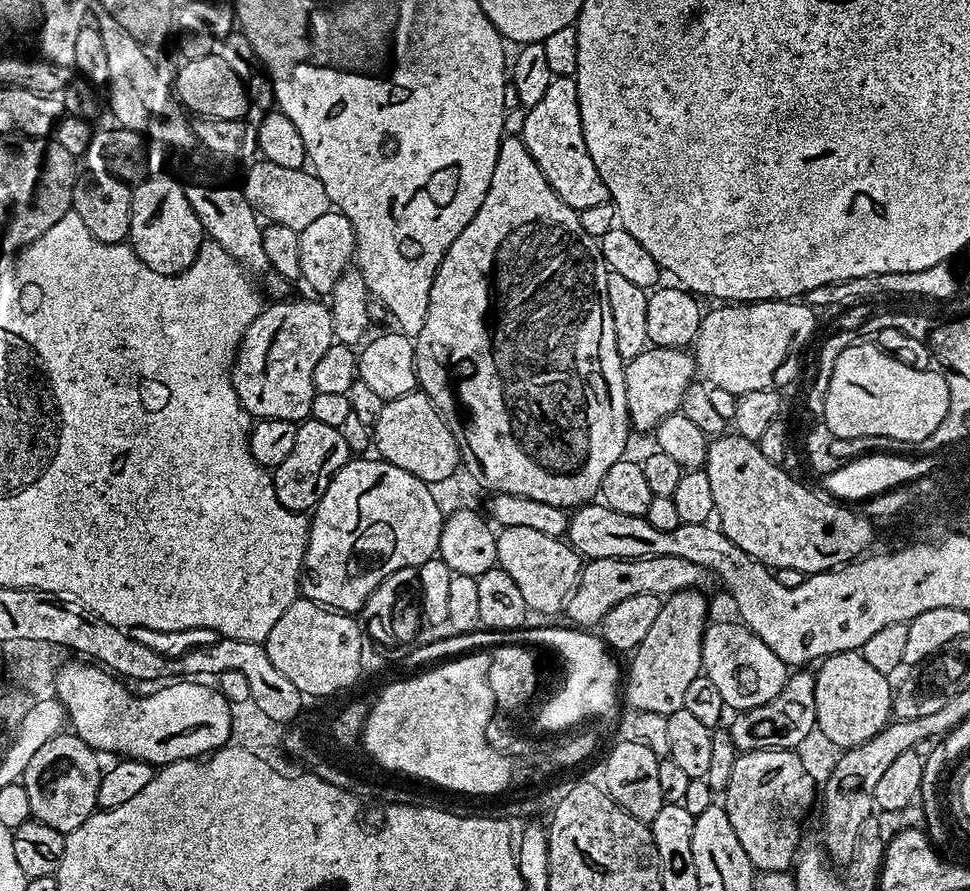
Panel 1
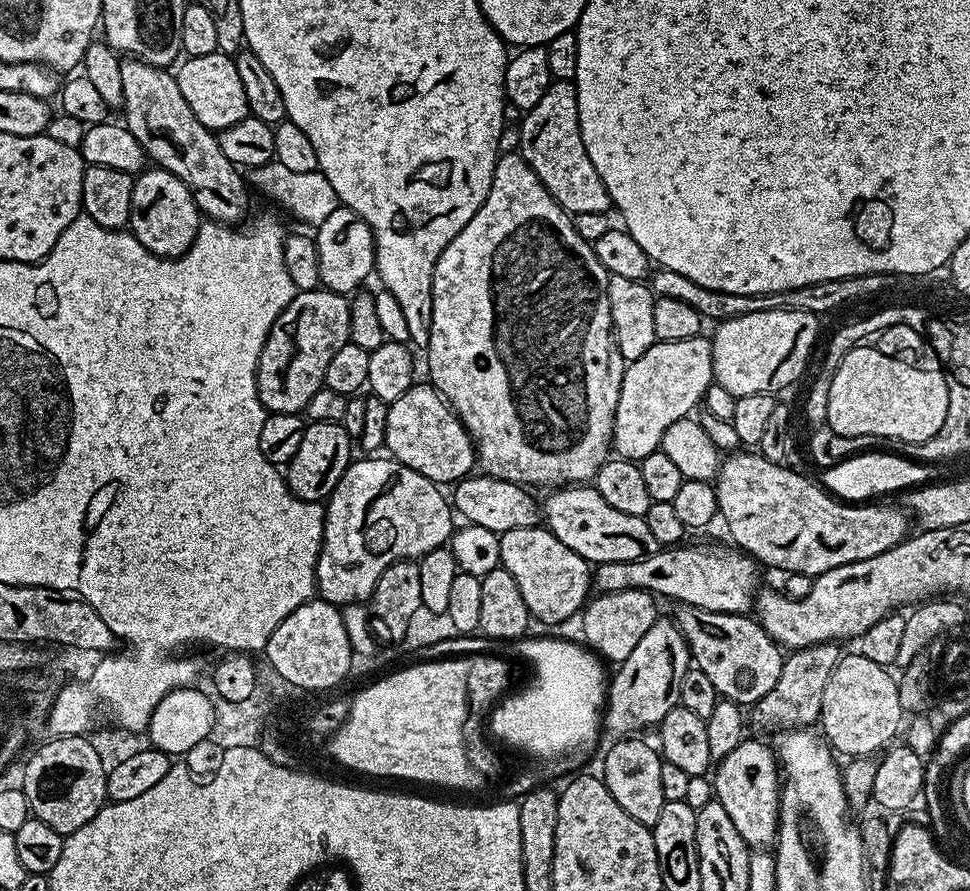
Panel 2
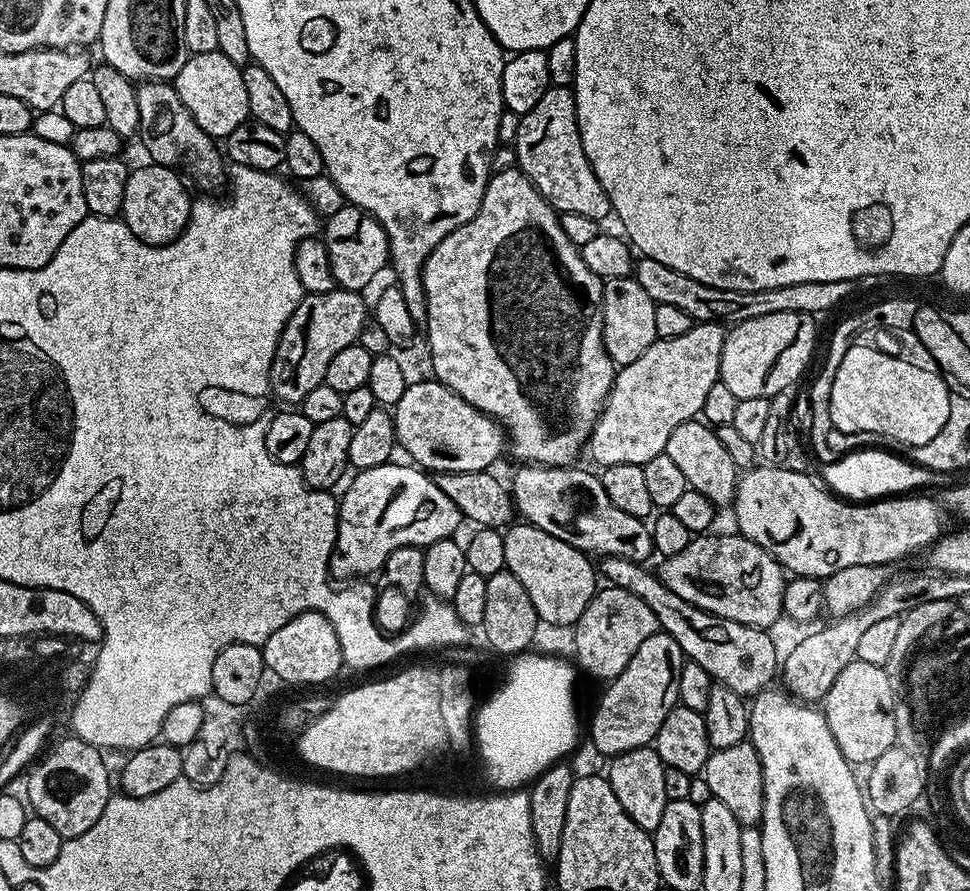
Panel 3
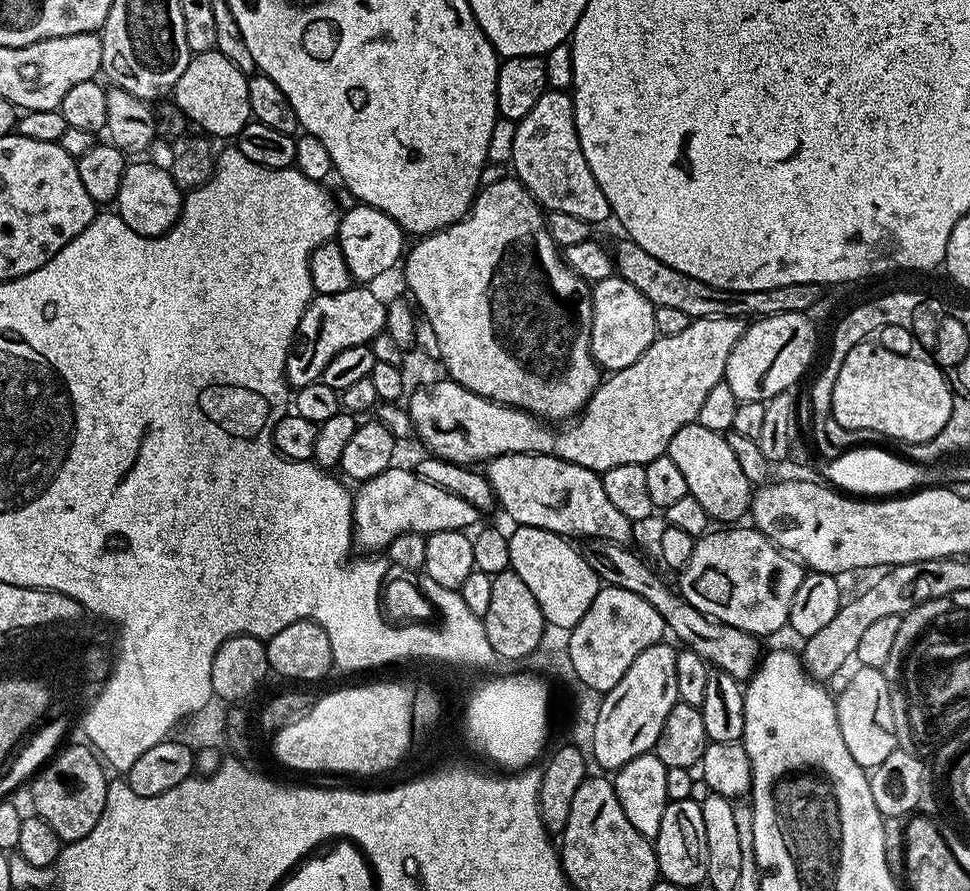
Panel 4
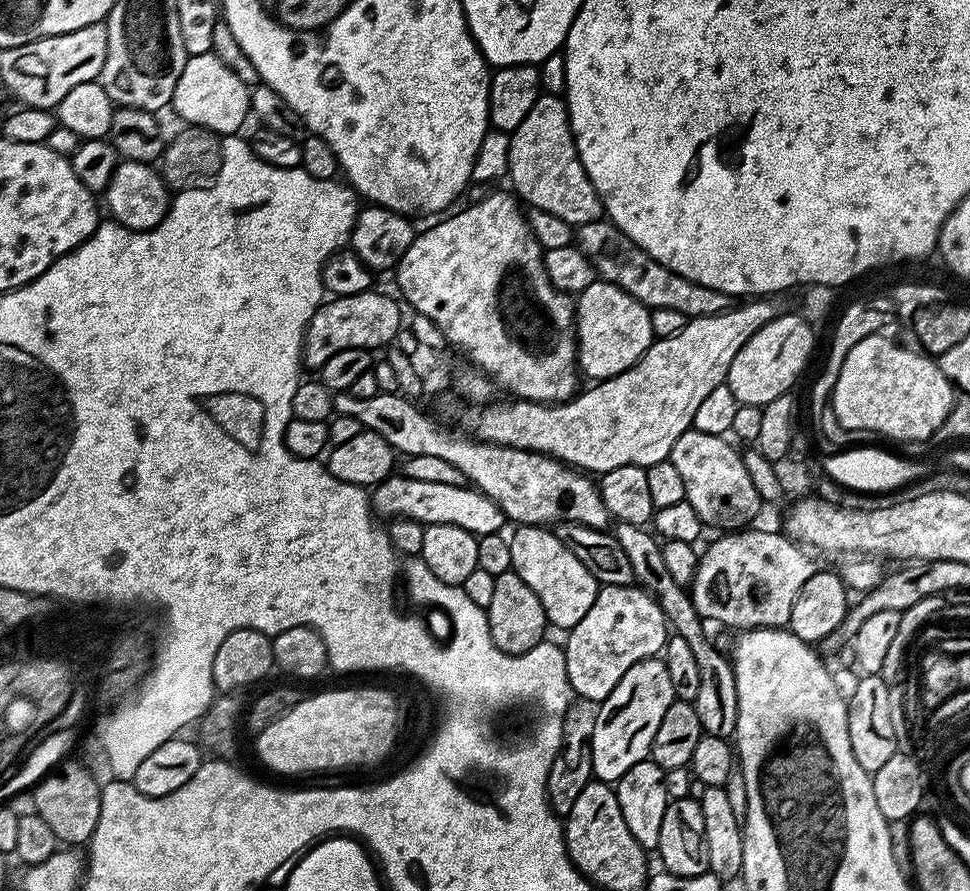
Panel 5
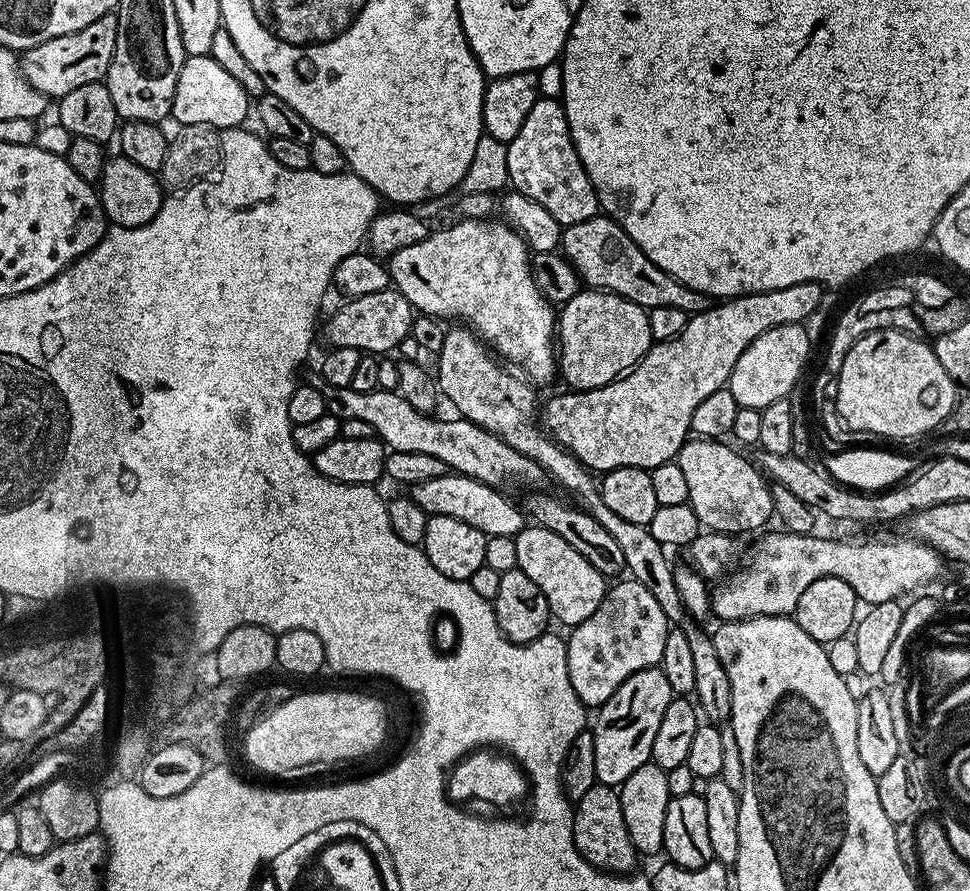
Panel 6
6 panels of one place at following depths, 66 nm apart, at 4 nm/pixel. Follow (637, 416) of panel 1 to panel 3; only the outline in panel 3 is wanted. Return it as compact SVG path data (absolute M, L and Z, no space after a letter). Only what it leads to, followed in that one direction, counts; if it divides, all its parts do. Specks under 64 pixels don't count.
M696 322L682 338L658 338L637 360L623 365L586 445L593 462L599 466L645 464L663 452L670 434L682 422L695 420L703 413L706 393L720 379L725 335L719 323Z

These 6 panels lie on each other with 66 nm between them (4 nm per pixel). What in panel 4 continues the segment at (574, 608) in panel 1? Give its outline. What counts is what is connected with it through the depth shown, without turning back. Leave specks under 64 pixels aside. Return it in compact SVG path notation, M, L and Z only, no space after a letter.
M724 526L721 527L724 528L721 532L709 530L697 539L694 554L690 554L684 567L679 569L678 592L687 604L694 606L694 610L698 610L703 616L734 626L751 636L765 638L764 636L772 636L780 627L783 629L787 625L790 602L794 602L794 594L804 581L805 573L789 553L770 543L755 526L740 527L744 526Z

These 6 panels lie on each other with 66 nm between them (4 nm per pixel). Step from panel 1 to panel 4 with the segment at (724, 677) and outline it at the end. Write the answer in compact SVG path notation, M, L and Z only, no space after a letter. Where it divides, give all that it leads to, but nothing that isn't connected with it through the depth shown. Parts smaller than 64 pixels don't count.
M584 540L582 551L590 570L598 574L598 578L609 588L621 588L638 594L638 598L646 598L658 614L662 614L667 631L672 632L681 641L681 645L693 648L703 660L707 660L713 669L730 674L741 682L751 680L761 659L761 641L748 632L738 630L729 624L713 622L703 616L694 606L690 606L675 591L664 585L664 580L656 576L656 572L631 547L623 544L610 544L606 540Z

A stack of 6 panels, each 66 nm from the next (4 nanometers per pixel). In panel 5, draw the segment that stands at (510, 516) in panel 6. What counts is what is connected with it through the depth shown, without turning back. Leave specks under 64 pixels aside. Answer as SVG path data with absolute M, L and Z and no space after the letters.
M393 474L371 489L372 507L387 518L416 520L422 525L453 524L470 530L478 538L503 529L506 517L501 508L472 486L442 486L442 482L418 482L403 474Z

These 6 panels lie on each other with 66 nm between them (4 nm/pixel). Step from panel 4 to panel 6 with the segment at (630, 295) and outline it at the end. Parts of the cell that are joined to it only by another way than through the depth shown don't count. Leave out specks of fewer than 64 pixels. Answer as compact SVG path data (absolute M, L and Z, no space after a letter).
M581 290L559 309L558 372L565 385L577 392L619 380L640 363L653 343L647 311L613 292Z

